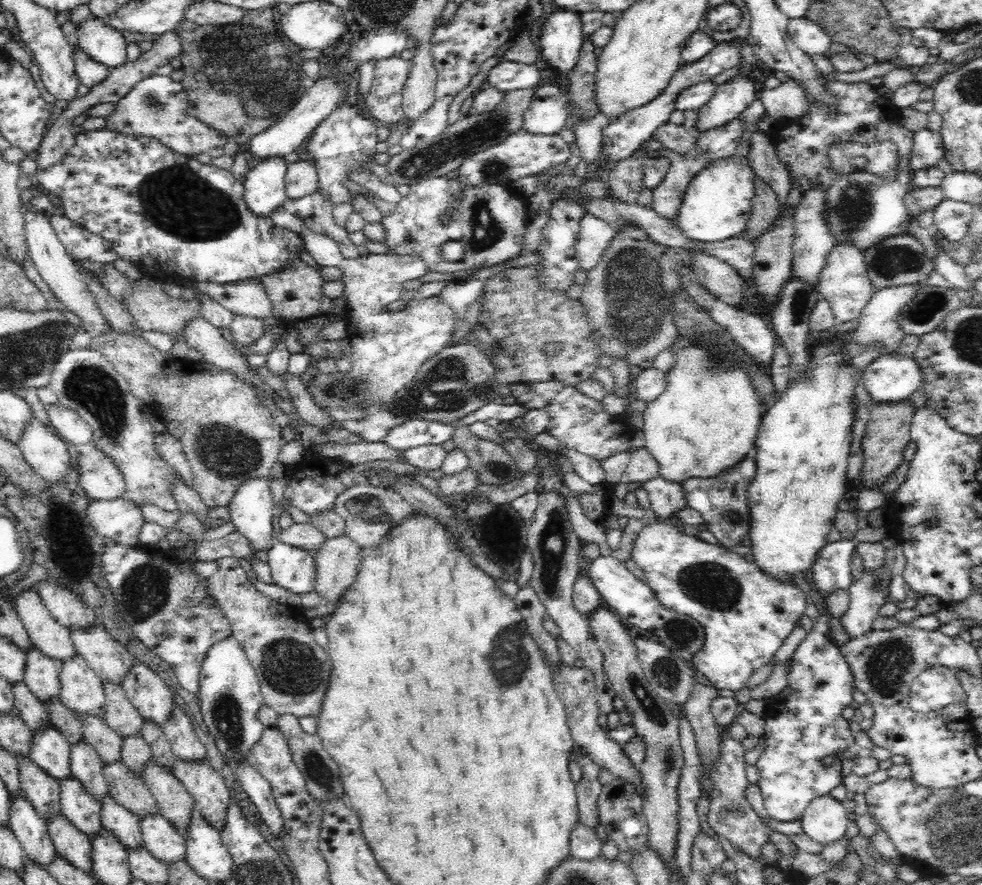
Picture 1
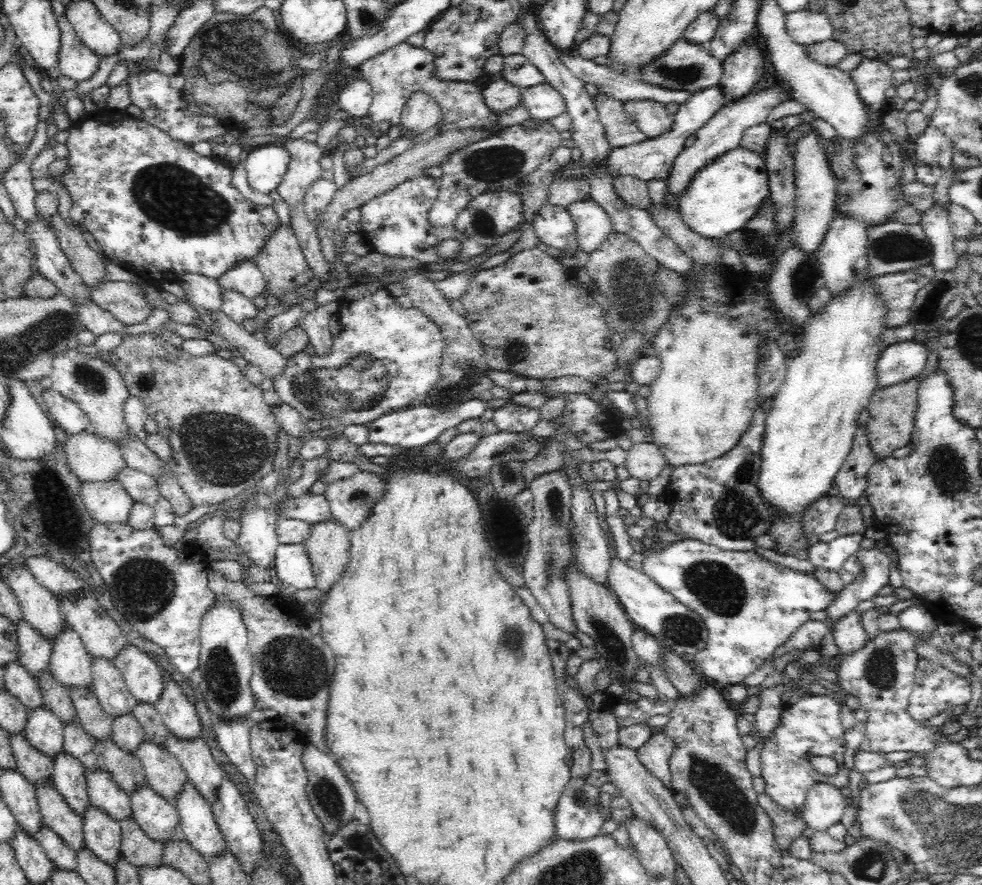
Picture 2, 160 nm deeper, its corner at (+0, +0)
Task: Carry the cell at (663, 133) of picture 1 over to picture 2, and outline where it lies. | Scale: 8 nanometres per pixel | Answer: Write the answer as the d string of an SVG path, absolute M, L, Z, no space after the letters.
M654 100L624 102L623 111L629 120L650 138L668 132L673 123L673 114L664 104Z

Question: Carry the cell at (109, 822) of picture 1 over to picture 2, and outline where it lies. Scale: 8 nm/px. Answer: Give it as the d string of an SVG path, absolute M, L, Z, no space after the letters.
M100 767L86 769L89 802L120 822L133 814L130 797L112 779L108 771Z

